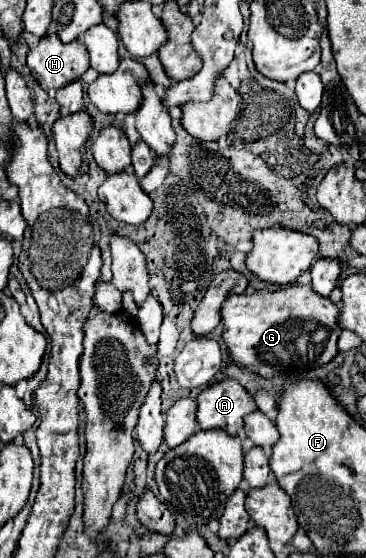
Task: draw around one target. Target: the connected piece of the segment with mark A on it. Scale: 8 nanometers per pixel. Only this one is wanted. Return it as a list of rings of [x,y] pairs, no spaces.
[[[237,380],[213,384],[197,398],[197,422],[201,430],[221,428],[227,434],[237,436],[243,430],[245,416],[255,410],[257,404],[253,396]]]

